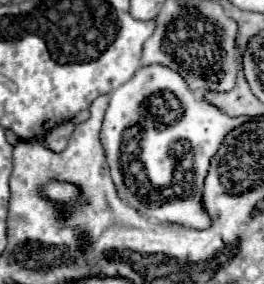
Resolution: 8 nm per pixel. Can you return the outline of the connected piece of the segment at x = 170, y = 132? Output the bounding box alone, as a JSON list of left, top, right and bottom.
[102,65,246,229]

